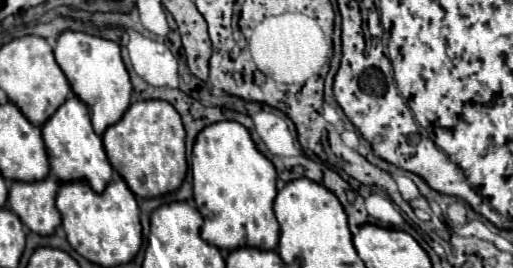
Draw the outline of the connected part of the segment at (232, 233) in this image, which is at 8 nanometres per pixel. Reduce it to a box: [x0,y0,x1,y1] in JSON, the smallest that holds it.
[191,121,279,251]

